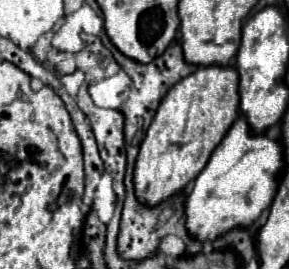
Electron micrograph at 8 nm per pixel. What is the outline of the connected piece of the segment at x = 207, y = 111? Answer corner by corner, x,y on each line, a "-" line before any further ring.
200,67
186,79
180,79
162,99
154,123
140,145
134,165
136,199
142,205
156,207
186,189
204,169
238,115
238,73
234,67

